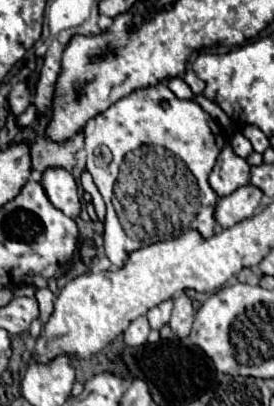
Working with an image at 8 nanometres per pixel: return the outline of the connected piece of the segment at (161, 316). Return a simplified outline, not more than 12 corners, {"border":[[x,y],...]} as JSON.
{"border":[[167,299],[159,307],[147,311],[151,329],[169,323],[173,301]]}

